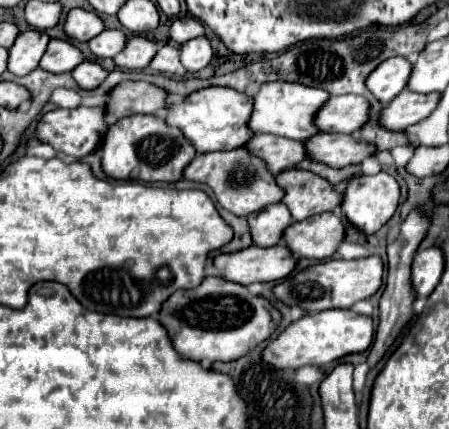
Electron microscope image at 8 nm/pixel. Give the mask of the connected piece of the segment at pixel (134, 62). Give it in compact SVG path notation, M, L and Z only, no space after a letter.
M142 35L128 37L126 47L114 57L114 63L122 69L144 69L156 55L158 45Z

